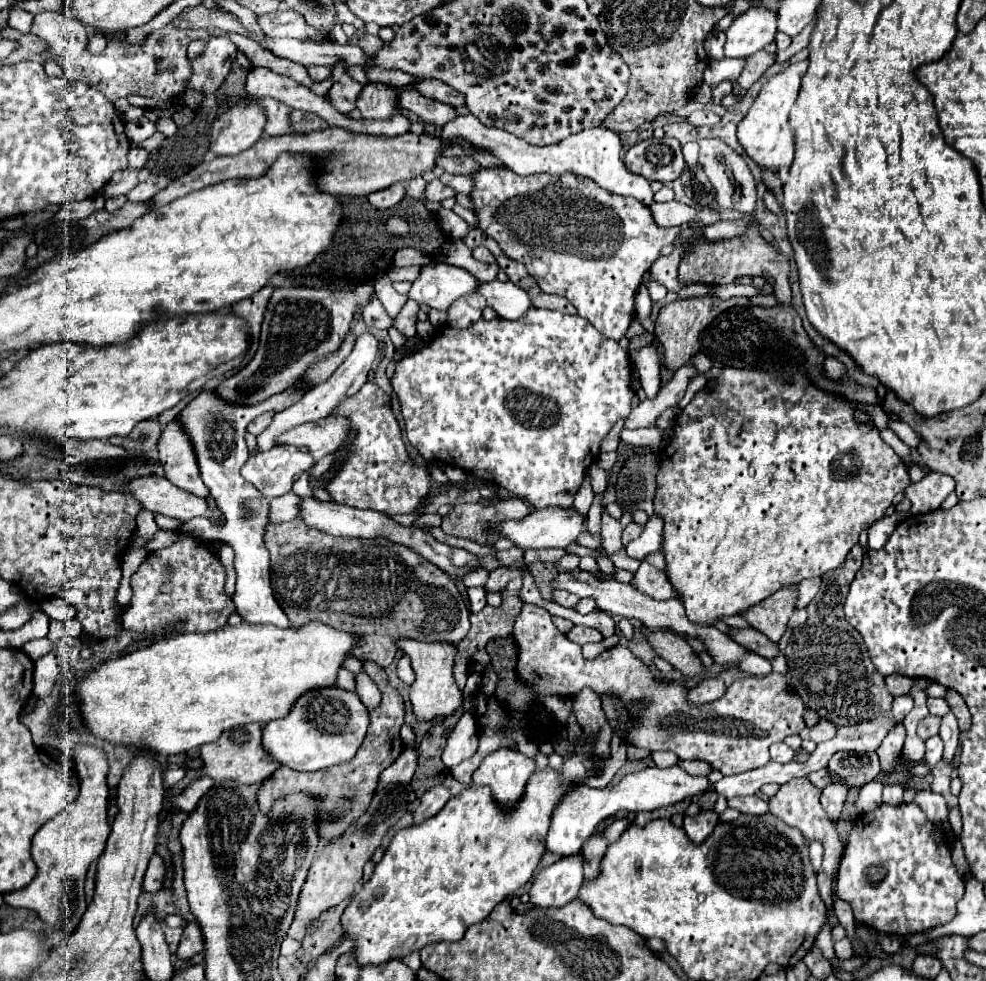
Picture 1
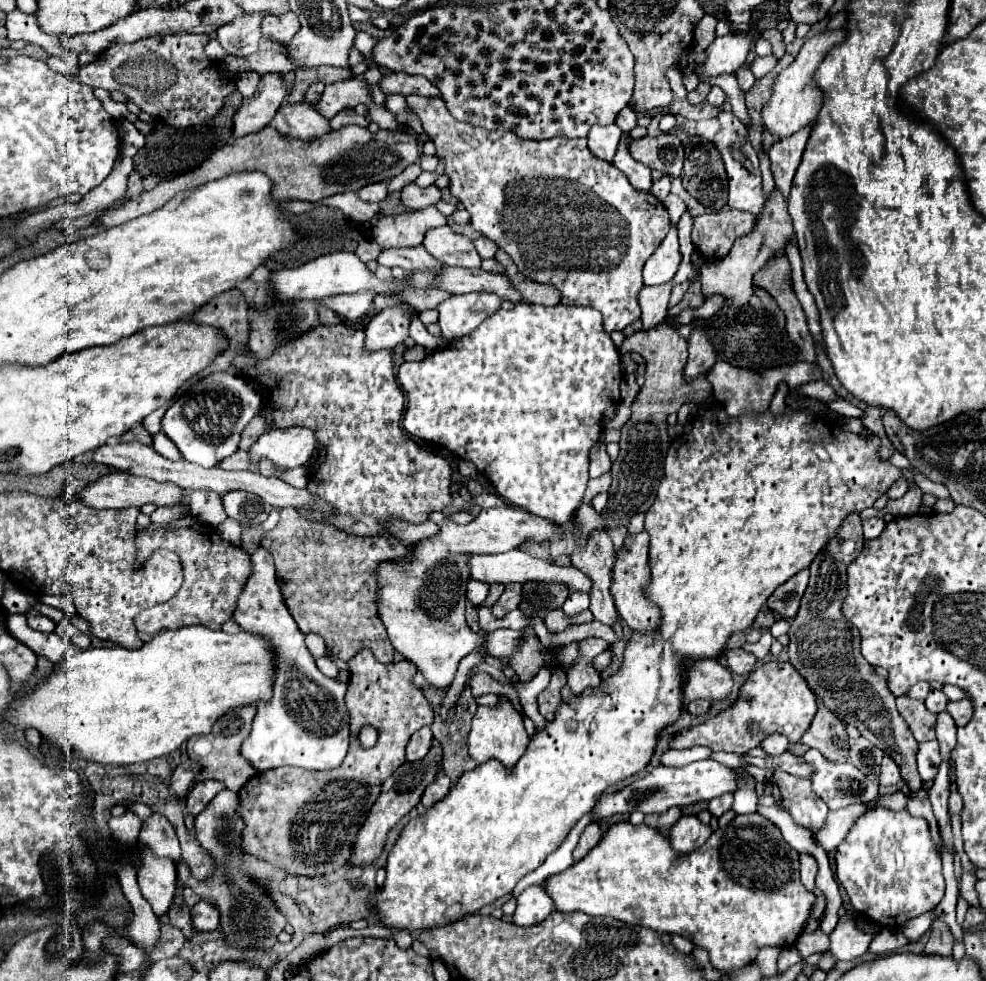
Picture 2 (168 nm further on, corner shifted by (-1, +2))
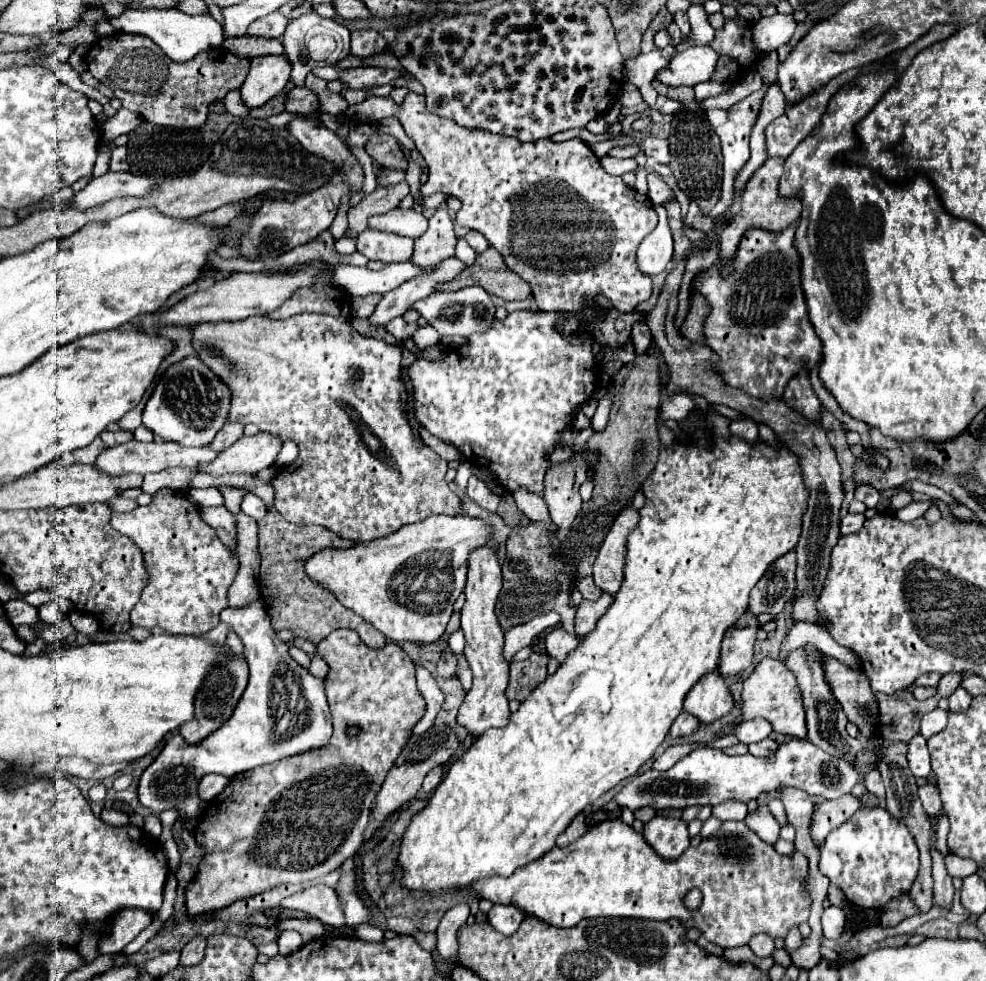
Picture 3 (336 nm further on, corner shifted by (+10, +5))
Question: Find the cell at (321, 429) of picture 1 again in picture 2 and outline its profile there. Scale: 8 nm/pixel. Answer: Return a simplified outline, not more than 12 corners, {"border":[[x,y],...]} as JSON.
{"border":[[310,428],[266,430],[250,448],[252,470],[262,456],[304,466],[318,448]]}

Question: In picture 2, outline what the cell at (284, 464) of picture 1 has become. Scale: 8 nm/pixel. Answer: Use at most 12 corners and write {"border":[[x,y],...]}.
{"border":[[238,450],[220,462],[222,470],[250,470],[248,452]]}

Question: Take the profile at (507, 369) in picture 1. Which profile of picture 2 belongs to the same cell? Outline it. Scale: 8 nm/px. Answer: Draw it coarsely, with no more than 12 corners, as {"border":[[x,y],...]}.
{"border":[[528,302],[402,362],[404,430],[556,524],[620,352]]}

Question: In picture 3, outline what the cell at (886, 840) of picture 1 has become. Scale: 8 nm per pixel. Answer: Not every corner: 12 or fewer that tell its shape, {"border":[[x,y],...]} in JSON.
{"border":[[883,807],[859,809],[821,845],[845,897],[881,909],[909,891],[919,851]]}

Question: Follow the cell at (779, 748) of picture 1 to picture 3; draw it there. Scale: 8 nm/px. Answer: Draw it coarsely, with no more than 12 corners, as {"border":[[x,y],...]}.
{"border":[[755,717],[739,723],[735,735],[741,743],[769,737],[769,721]]}

